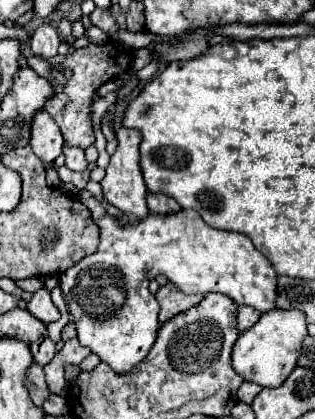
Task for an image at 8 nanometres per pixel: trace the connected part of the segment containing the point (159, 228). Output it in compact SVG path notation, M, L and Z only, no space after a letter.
M88 190L80 192L80 200L84 206L88 206L92 220L100 228L100 244L94 254L86 256L64 274L60 274L60 288L68 302L72 322L76 324L80 344L88 346L94 354L98 354L102 362L112 366L112 370L120 374L130 372L138 362L148 356L160 327L160 306L150 294L148 282L161 274L186 294L220 292L230 296L238 306L252 306L260 312L276 308L276 272L272 270L270 260L254 248L248 236L214 230L202 220L196 210L180 210L176 212L176 216L156 216L150 212L150 216L138 222L122 224L122 220L108 214Z

